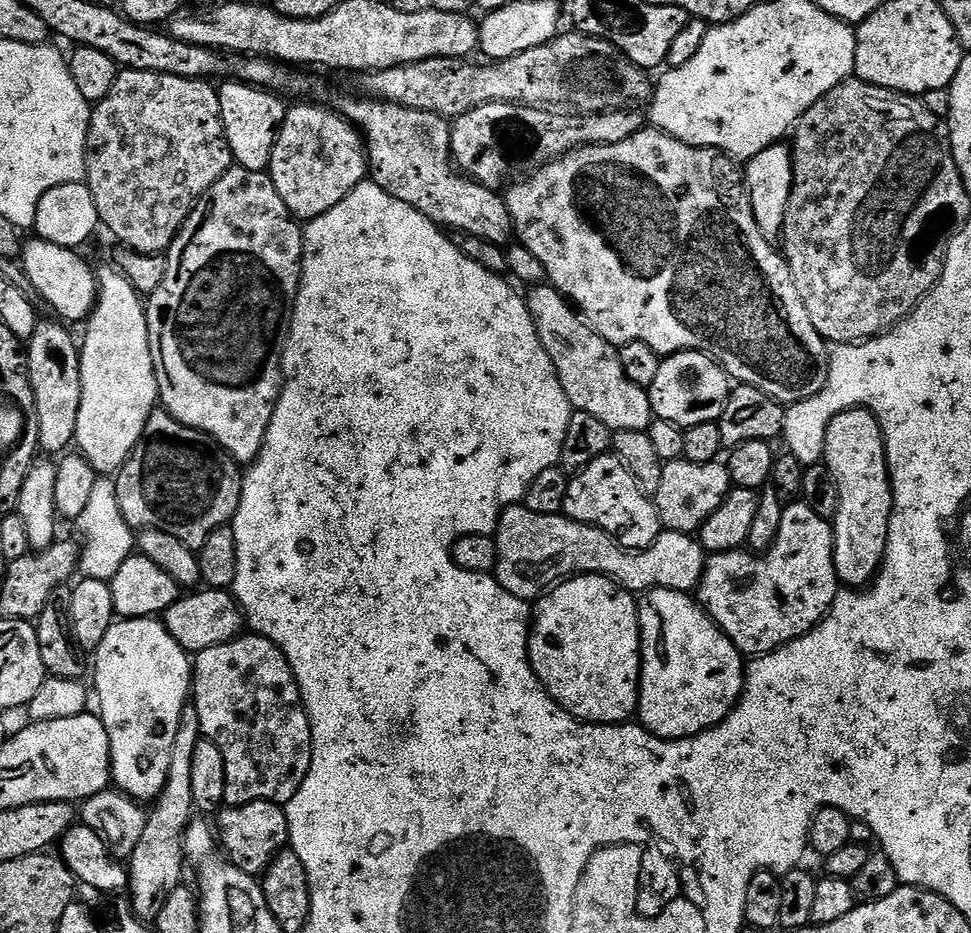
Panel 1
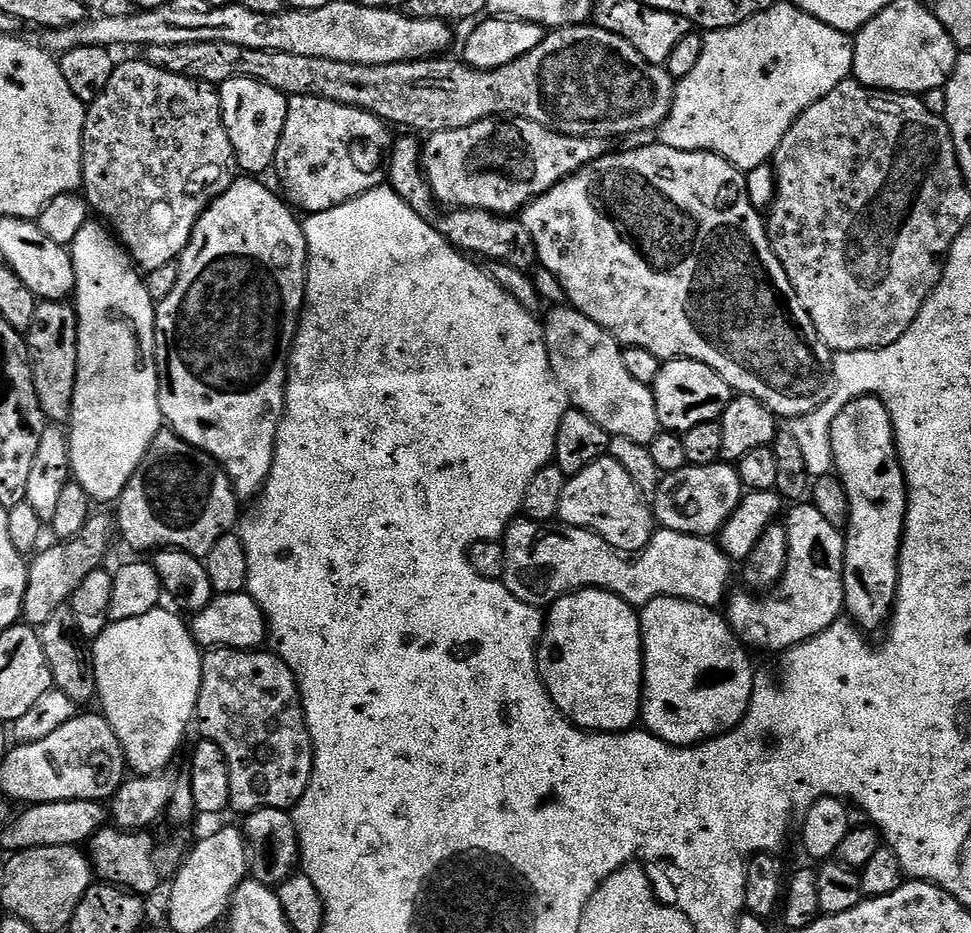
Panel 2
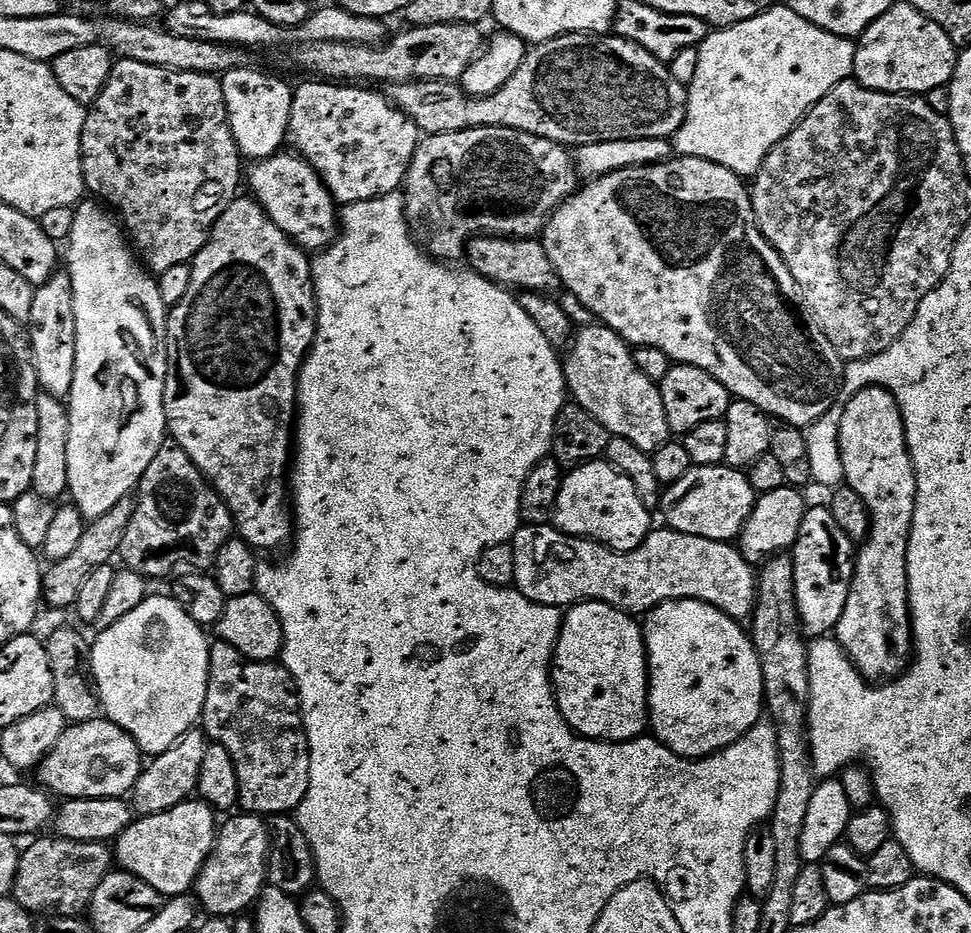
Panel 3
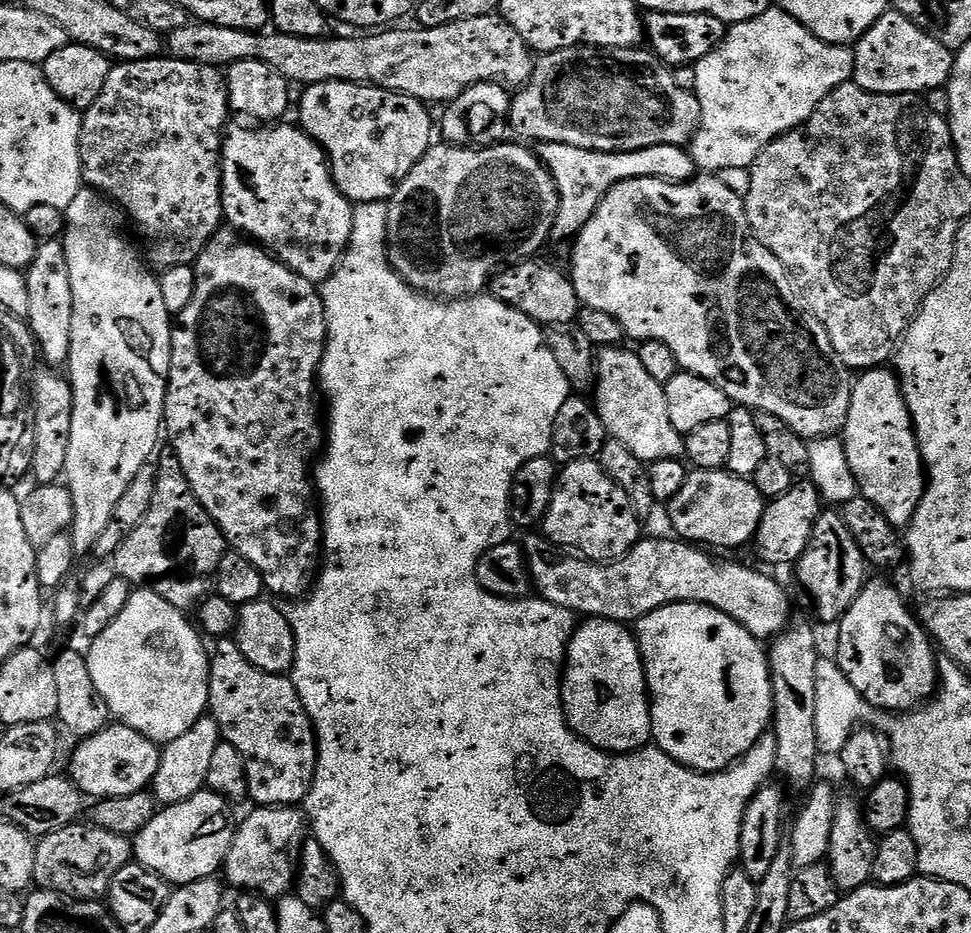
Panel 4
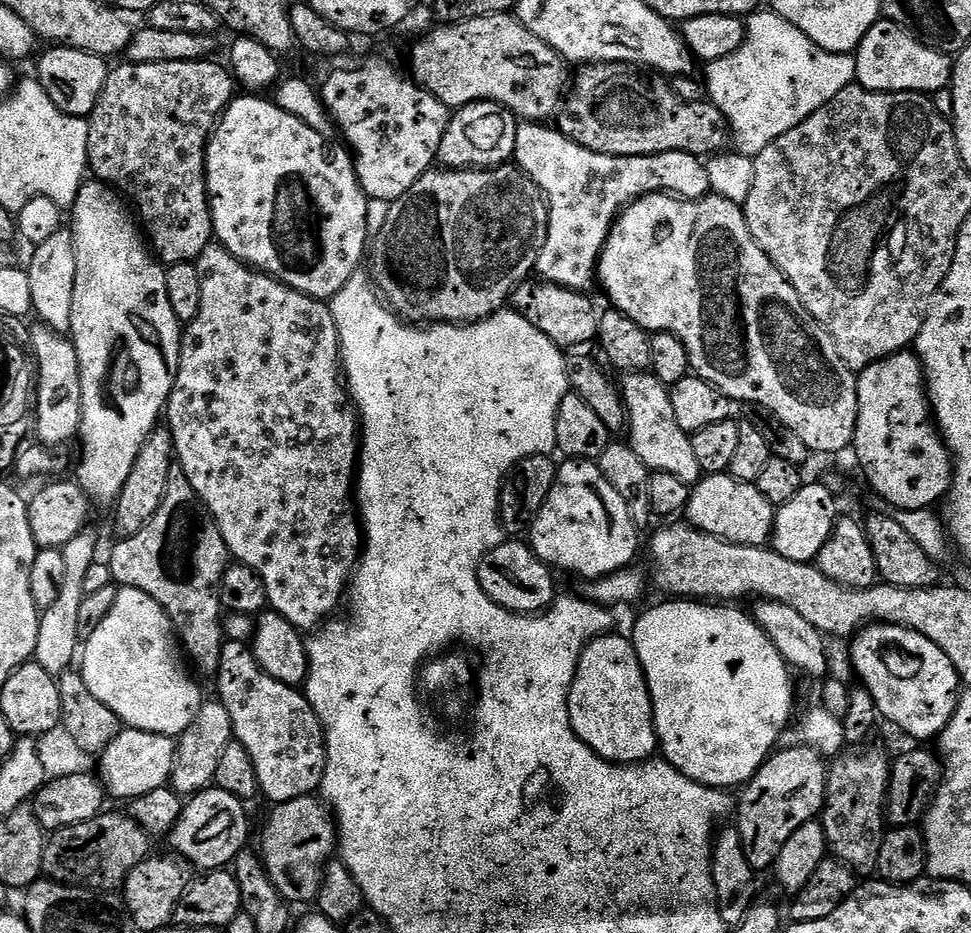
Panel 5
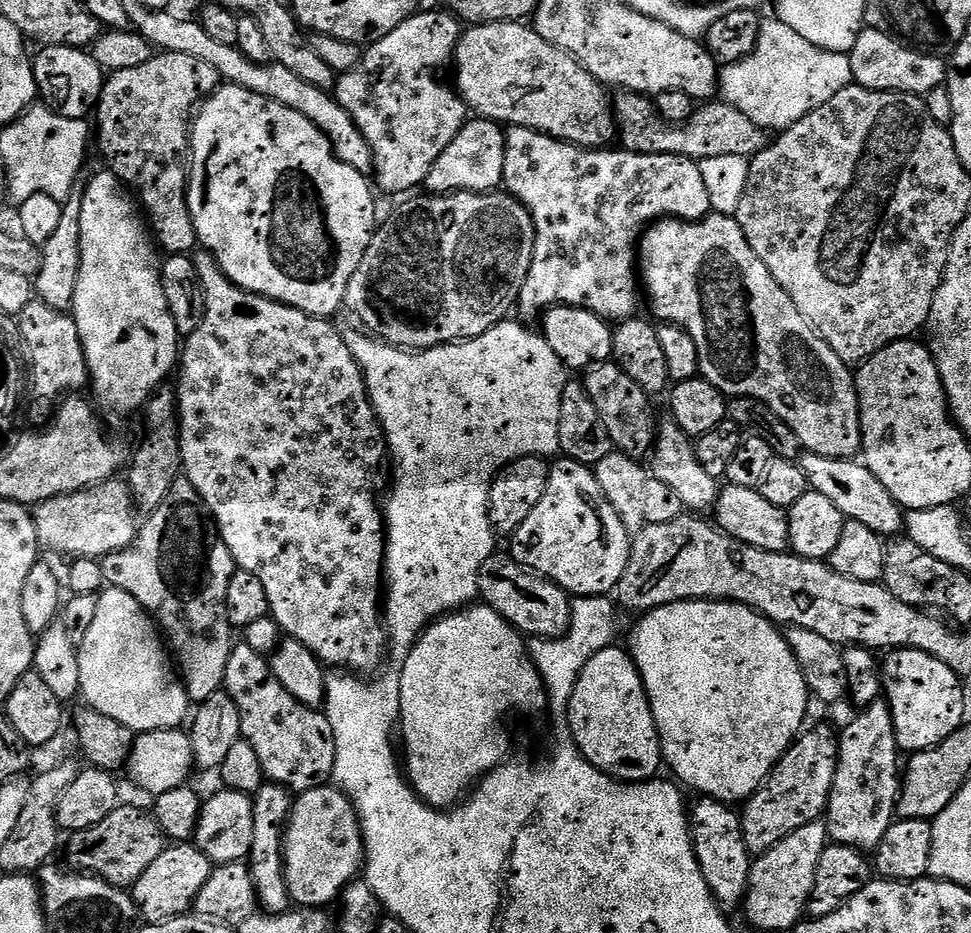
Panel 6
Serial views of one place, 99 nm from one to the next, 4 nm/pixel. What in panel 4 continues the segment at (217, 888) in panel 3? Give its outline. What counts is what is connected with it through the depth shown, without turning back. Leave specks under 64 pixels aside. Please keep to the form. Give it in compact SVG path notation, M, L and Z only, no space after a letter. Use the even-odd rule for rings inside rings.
M256 806L251 810L253 812L236 825L234 842L230 842L230 854L224 859L222 876L229 885L232 883L240 888L236 890L255 892L276 902L293 891L294 850L299 849L306 839L306 816L296 806Z

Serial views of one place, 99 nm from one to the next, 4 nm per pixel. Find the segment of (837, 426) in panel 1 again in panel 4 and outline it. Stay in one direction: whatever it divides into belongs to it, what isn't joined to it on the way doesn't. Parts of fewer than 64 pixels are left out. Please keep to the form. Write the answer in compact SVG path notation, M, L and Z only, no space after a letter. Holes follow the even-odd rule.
M881 366L879 368L870 368L861 371L859 375L855 377L852 385L852 397L850 398L850 414L846 418L844 423L844 431L842 433L842 439L844 439L844 452L842 448L842 460L848 463L848 468L852 471L852 476L856 479L859 495L870 498L870 502L874 502L874 506L878 506L878 510L882 510L882 514L886 514L886 518L890 523L896 527L897 530L907 529L911 524L914 514L918 510L918 502L922 502L922 494L926 487L926 465L924 460L920 457L920 447L916 441L916 431L912 428L912 419L910 418L910 410L906 406L906 398L904 397L904 391L900 385L900 378L896 375L895 371L891 367ZM869 579L838 622L839 628L836 665L865 702L881 713L899 714L911 712L933 699L938 684L937 649L894 585Z

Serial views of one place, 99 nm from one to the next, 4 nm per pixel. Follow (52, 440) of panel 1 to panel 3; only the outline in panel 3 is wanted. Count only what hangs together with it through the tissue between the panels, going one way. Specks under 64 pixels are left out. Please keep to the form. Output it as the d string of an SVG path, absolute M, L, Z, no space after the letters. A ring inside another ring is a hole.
M57 271L47 282L36 288L34 306L30 309L27 327L41 393L68 397L74 386L75 318L74 287L71 286L67 271Z

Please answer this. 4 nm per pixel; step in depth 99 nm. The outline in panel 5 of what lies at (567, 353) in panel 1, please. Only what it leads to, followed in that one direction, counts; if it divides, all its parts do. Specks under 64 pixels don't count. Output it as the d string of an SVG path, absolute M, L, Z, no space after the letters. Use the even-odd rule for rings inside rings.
M651 371L629 372L619 385L620 396L624 400L626 440L632 445L634 454L638 454L651 471L669 472L678 478L678 482L686 482L690 486L697 484L702 473L698 461L694 459L691 435L678 426L669 385L658 382Z

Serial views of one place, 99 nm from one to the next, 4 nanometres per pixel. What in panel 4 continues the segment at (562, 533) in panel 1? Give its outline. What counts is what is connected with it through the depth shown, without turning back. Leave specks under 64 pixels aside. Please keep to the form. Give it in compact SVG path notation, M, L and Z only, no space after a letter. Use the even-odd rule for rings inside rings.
M536 534L525 535L528 537L522 540L522 547L524 559L528 561L528 574L532 578L539 599L554 602L554 606L562 606L580 618L617 620L619 624L631 625L667 604L708 604L714 610L734 618L734 622L738 622L738 626L747 630L755 640L768 642L789 627L794 616L792 606L788 602L788 592L778 581L771 580L766 573L759 572L756 568L747 568L746 565L735 564L732 560L711 560L703 547L693 546L679 538L671 538L672 540L644 538L620 559L601 562L573 554L553 544L543 534L532 535Z

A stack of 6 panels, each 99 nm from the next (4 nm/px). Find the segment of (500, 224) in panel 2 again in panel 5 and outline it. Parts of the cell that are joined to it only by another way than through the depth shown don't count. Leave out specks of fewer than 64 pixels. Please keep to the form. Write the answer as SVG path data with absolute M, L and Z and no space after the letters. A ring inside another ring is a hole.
M529 278L513 290L510 308L511 311L522 314L522 318L526 318L530 326L538 326L538 330L542 330L546 338L566 350L570 346L590 344L596 340L600 318L598 308L588 298L585 293L575 292L572 288L563 288L539 278Z

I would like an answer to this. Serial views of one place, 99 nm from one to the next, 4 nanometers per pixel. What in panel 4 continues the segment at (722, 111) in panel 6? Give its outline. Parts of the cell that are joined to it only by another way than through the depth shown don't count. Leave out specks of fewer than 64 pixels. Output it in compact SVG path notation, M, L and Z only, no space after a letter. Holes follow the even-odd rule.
M577 44L575 48L563 48L553 52L543 53L536 60L536 69L532 72L532 79L523 85L512 97L512 114L510 128L517 132L525 141L536 140L540 144L565 144L566 146L578 146L591 152L629 152L630 150L642 150L650 146L678 146L683 148L691 145L692 138L700 129L700 103L695 91L687 92L675 81L674 71L665 64L655 52L645 50L643 47L634 48L589 48L587 44Z

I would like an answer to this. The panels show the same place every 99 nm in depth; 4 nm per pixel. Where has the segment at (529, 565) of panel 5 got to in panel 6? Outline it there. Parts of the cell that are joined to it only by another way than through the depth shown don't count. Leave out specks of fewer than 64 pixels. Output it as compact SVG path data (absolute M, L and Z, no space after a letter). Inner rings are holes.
M493 554L478 570L478 596L504 621L528 638L563 636L570 626L572 600L553 580L529 572L511 554Z

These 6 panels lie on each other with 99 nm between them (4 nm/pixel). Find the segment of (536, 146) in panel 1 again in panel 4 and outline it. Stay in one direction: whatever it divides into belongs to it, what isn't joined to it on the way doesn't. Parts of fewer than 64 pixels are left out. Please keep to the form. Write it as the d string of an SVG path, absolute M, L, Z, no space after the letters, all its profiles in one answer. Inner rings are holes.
M447 142L433 143L432 147L422 154L422 158L406 174L406 178L398 186L398 190L393 194L388 205L388 262L393 270L399 274L402 279L415 288L416 291L424 293L425 296L435 296L437 298L447 298L449 300L462 300L469 296L481 295L491 285L493 276L497 271L505 266L520 264L523 260L533 259L536 252L543 246L547 240L553 239L552 227L556 224L556 211L560 205L560 195L556 189L554 178L548 173L548 167L544 165L539 155L532 152L523 143L508 144L501 142L498 144L489 144L483 148L463 148L457 144Z

